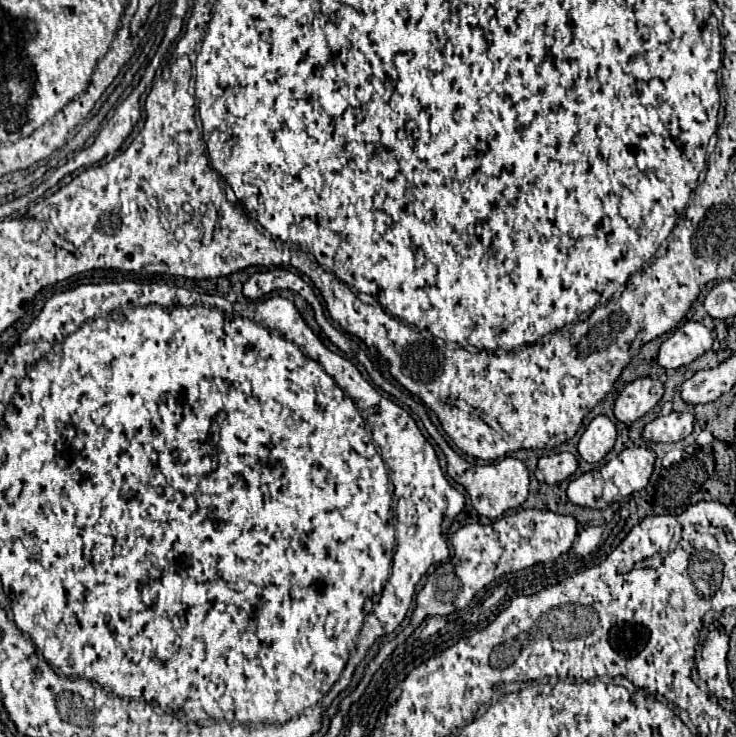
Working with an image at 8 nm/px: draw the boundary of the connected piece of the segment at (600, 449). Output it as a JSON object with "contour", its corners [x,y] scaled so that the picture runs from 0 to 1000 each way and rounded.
{"contour":[[[813,563],[804,569],[793,590],[788,593],[785,615],[799,628],[815,628],[834,607],[834,601],[837,601],[837,577],[823,563]]]}

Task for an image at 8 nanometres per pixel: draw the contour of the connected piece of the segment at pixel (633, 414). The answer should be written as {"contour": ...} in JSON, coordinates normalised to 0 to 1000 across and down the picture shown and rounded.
{"contour":[[[870,512],[853,520],[837,541],[834,563],[845,574],[861,574],[886,558],[902,536],[902,522],[894,514]]]}

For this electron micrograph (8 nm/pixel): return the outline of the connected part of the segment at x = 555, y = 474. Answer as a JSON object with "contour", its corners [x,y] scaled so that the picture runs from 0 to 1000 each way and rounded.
{"contour":[[[755,615],[745,620],[734,620],[731,636],[728,636],[728,650],[734,655],[761,655],[772,647],[777,647],[785,636],[785,623],[777,615]]]}

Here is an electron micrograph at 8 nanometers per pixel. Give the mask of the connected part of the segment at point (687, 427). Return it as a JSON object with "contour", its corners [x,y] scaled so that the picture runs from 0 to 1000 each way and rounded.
{"contour":[[[935,558],[897,563],[886,574],[880,574],[872,585],[872,593],[891,601],[921,601],[935,593],[943,582],[943,563]]]}

